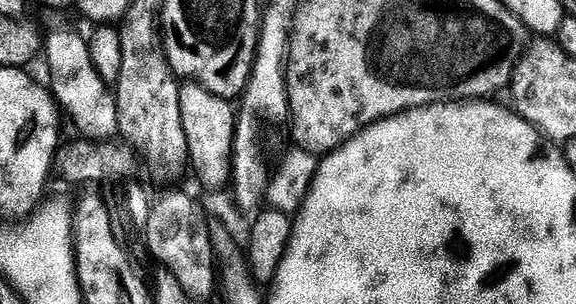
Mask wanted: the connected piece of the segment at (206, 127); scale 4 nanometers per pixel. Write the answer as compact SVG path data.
M186 85L179 94L180 117L187 138L189 166L198 174L198 179L210 191L227 190L230 187L230 162L236 107L231 100L221 99L202 88Z

